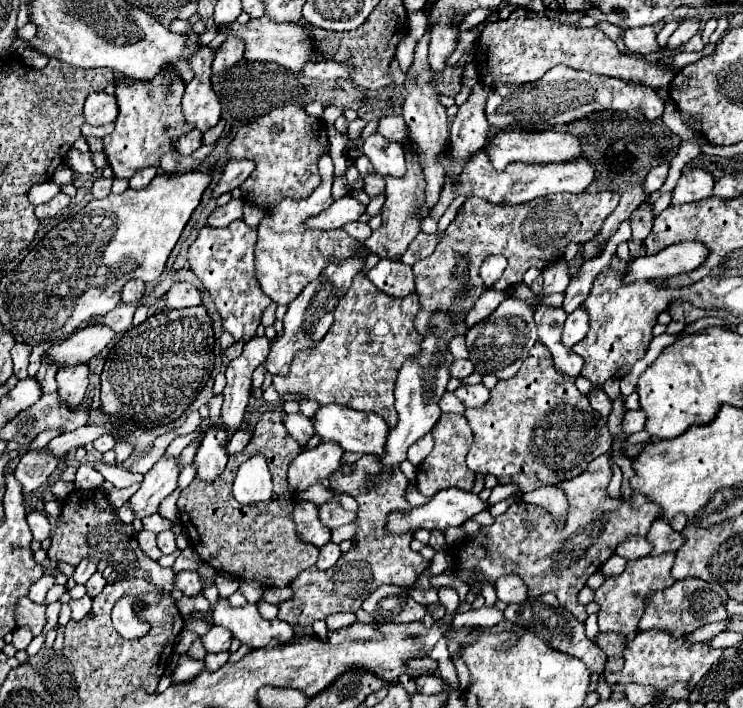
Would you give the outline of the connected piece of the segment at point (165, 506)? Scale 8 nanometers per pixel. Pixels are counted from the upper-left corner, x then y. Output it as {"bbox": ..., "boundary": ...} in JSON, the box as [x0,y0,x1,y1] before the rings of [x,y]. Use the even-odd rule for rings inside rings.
{"bbox":[159,489,181,522],"boundary":[[[179,489],[174,490],[174,492],[172,492],[162,501],[159,508],[160,515],[170,520],[171,522],[176,522],[179,518],[179,516],[176,516],[178,514],[176,503],[180,496],[180,492],[181,491]]]}

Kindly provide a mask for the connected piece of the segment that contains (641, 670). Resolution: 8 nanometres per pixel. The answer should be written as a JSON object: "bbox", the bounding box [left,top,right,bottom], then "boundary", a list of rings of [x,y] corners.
{"bbox":[603,630,722,690],"boundary":[[[648,630],[648,632],[644,632],[644,634],[638,632],[636,638],[628,642],[628,646],[626,646],[626,650],[624,650],[624,666],[620,672],[610,673],[605,670],[603,674],[605,681],[610,686],[613,685],[611,683],[618,682],[619,684],[638,683],[644,684],[644,686],[654,686],[654,688],[668,688],[668,686],[672,686],[672,684],[676,684],[676,682],[684,682],[684,684],[688,684],[688,688],[692,690],[692,688],[696,686],[696,682],[698,682],[698,680],[710,670],[710,666],[720,658],[720,654],[722,654],[722,650],[710,650],[710,648],[706,646],[706,642],[702,642],[702,644],[684,644],[682,638],[674,640],[674,638],[670,638],[666,632]]]}

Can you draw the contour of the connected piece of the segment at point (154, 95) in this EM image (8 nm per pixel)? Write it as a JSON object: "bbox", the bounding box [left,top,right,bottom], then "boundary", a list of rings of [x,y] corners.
{"bbox":[104,66,194,178],"boundary":[[[168,66],[168,70],[160,72],[160,76],[156,76],[150,82],[140,80],[116,82],[120,114],[116,118],[114,132],[104,136],[104,154],[116,178],[130,178],[134,172],[146,166],[156,166],[158,174],[164,174],[160,166],[160,156],[166,152],[174,152],[174,144],[178,142],[178,138],[194,128],[184,120],[180,108],[182,94],[184,82],[180,80],[172,66]]]}

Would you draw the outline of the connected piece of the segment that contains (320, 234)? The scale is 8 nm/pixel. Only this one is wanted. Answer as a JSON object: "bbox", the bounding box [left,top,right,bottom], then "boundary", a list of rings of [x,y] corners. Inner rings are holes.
{"bbox":[255,154,360,304],"boundary":[[[322,154],[318,160],[322,184],[304,200],[284,200],[274,210],[265,214],[262,224],[257,226],[257,242],[255,248],[255,272],[258,272],[258,282],[262,290],[276,302],[276,304],[290,304],[302,288],[314,280],[322,270],[330,256],[336,260],[348,256],[352,248],[358,248],[360,242],[352,240],[344,230],[306,230],[302,222],[308,216],[316,216],[332,204],[330,188],[334,182],[334,164],[330,154]],[[276,228],[276,230],[270,230]],[[286,228],[286,234],[284,234]]]}

